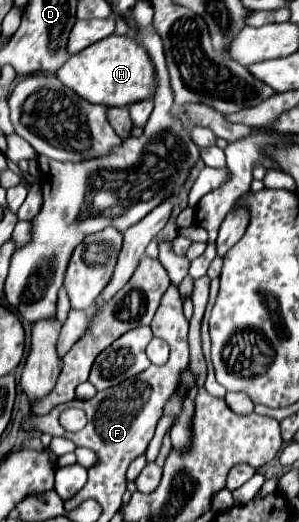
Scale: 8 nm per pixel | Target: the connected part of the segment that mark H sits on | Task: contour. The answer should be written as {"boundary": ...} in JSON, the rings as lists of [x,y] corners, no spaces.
{"boundary":[[[110,34],[108,38],[94,42],[82,52],[70,56],[60,68],[60,72],[56,72],[56,76],[80,98],[92,104],[128,106],[154,94],[154,68],[148,58],[148,52],[130,36]]]}

